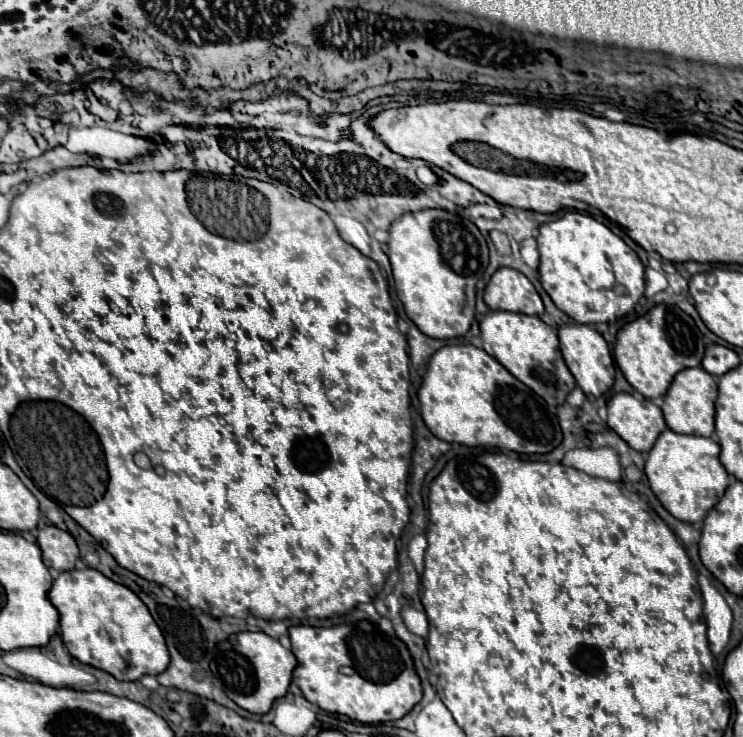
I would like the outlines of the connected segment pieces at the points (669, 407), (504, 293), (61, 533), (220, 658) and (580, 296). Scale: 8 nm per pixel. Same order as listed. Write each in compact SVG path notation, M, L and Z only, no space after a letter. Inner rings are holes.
M701 366L683 368L671 382L665 404L661 406L667 426L679 434L695 434L695 436L711 436L715 430L715 398L717 398L717 382L705 372Z
M499 268L483 294L491 310L509 310L521 314L543 314L543 302L525 274L513 268Z
M43 526L39 528L37 544L43 552L45 566L57 568L59 572L75 568L75 562L79 558L79 548L67 530L61 530L57 526Z
M265 632L231 634L227 640L217 644L215 656L211 660L213 684L221 688L237 706L251 714L269 712L273 702L287 694L295 666L297 658L293 652L283 648L279 640L267 636Z
M567 212L559 220L539 226L539 278L559 310L579 324L621 320L633 310L645 290L645 266L605 224L589 214Z

